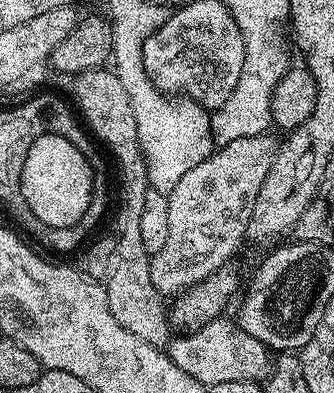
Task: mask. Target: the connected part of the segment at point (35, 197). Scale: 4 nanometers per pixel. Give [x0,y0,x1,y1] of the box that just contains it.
[21,135,92,227]

